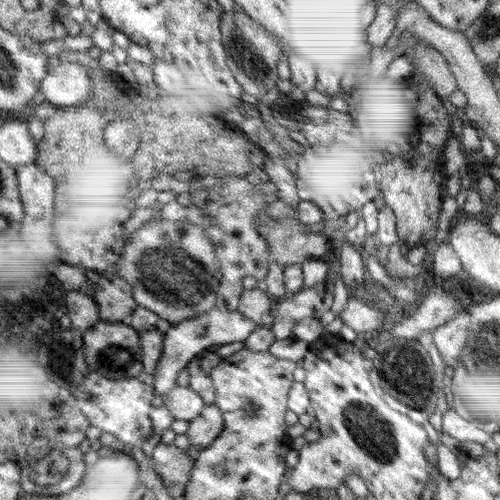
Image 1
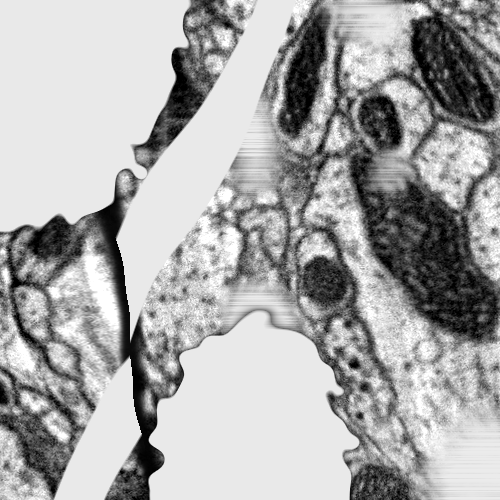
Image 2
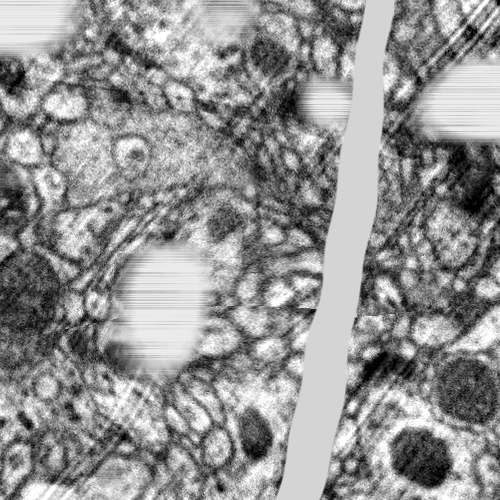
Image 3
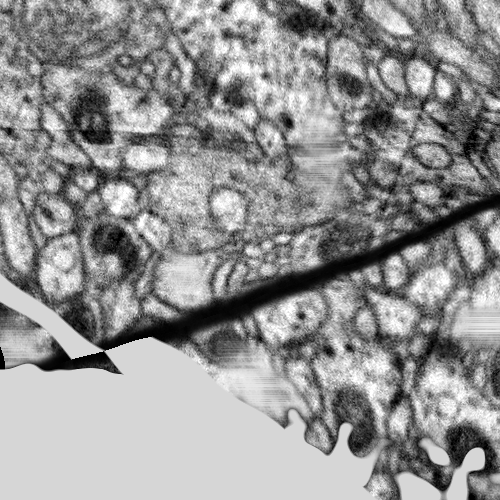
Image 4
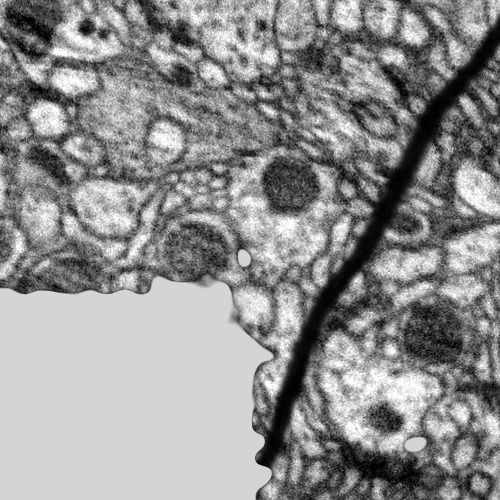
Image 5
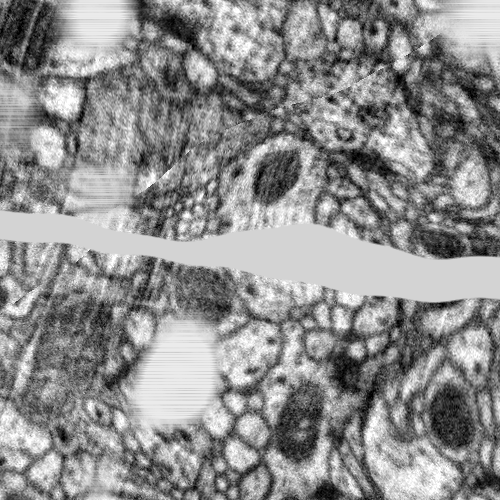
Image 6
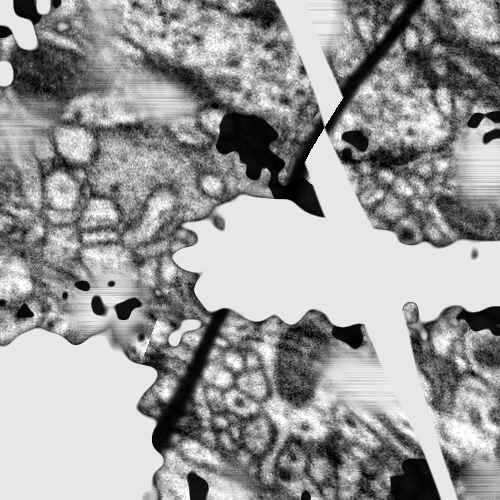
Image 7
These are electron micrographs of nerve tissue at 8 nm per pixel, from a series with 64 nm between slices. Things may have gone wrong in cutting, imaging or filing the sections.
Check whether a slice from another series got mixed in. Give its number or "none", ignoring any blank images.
2

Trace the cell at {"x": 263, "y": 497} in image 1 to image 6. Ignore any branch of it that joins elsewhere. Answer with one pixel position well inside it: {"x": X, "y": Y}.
{"x": 309, "y": 400}

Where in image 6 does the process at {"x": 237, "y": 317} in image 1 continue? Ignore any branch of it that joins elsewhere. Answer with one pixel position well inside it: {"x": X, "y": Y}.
{"x": 248, "y": 357}

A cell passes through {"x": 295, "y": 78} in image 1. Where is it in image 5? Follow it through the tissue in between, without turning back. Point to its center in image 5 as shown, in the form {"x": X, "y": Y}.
{"x": 348, "y": 10}

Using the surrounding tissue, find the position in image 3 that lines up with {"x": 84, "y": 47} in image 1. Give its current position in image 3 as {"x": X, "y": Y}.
{"x": 94, "y": 68}

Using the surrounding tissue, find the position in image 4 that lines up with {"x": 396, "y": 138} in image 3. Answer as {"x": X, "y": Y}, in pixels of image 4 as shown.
{"x": 449, "y": 128}

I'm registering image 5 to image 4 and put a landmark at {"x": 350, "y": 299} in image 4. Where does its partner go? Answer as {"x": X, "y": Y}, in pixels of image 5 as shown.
{"x": 300, "y": 306}

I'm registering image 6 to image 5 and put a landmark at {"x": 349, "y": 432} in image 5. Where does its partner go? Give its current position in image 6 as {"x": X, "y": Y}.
{"x": 383, "y": 490}

